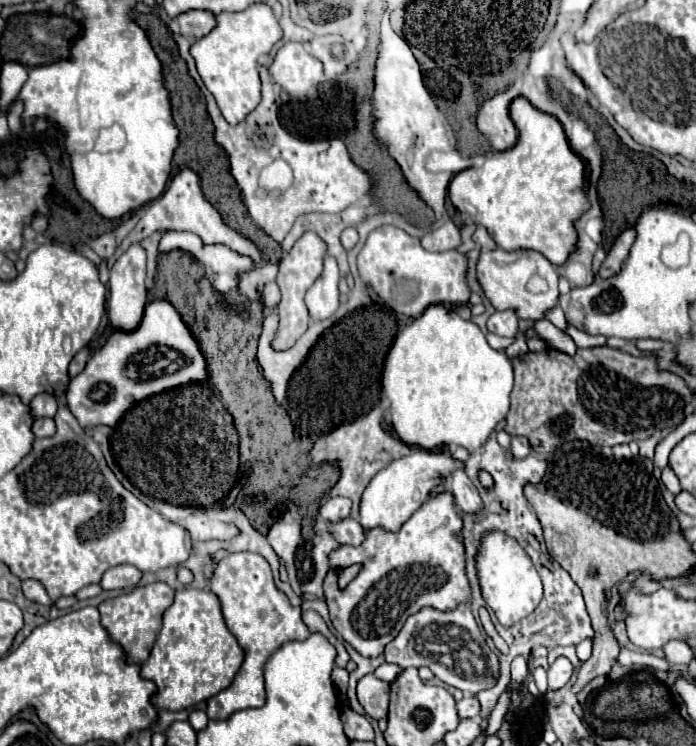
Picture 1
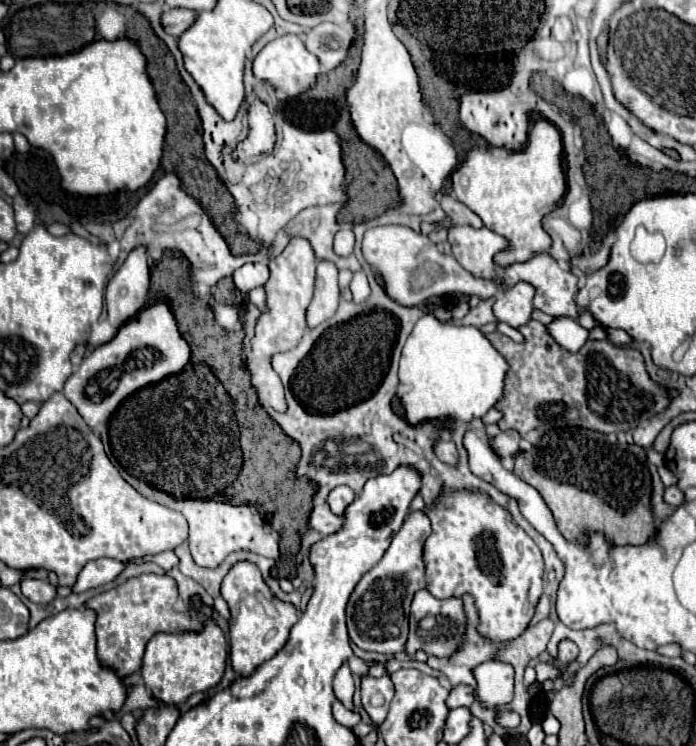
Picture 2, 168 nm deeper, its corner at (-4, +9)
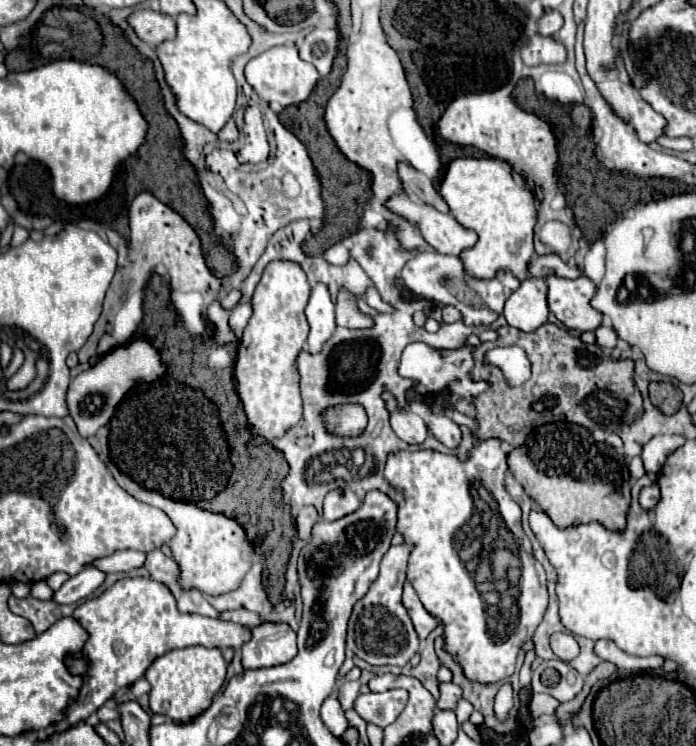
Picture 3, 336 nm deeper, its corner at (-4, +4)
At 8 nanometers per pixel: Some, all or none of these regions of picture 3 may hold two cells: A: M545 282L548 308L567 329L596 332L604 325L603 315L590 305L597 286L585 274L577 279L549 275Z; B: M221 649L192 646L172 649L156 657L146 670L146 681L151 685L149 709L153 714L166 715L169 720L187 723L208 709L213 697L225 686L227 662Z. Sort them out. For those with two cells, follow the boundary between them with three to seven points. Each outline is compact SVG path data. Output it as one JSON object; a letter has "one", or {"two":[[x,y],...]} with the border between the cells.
{"A":"one","B":"one"}

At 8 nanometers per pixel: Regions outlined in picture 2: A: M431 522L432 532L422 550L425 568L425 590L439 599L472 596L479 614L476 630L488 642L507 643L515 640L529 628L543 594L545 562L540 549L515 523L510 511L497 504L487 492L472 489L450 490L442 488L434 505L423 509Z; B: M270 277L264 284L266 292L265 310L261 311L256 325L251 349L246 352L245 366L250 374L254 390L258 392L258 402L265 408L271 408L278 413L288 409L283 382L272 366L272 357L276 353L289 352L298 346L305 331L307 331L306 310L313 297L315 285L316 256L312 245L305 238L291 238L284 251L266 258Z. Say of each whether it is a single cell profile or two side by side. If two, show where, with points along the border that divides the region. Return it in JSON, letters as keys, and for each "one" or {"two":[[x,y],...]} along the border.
{"A":"one","B":"one"}

